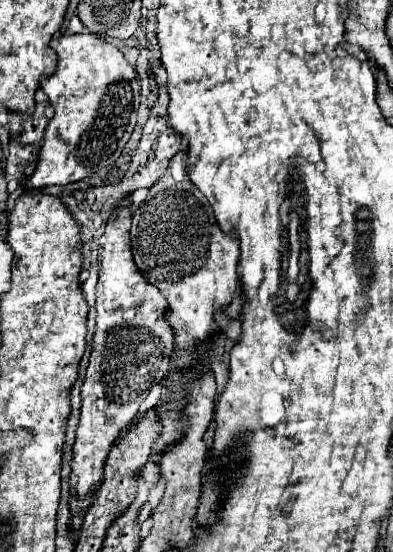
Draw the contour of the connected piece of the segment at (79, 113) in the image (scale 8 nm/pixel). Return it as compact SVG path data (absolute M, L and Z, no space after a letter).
M62 34L52 38L50 46L58 54L58 66L50 78L42 78L40 86L54 108L54 118L46 128L38 166L28 178L34 188L78 182L112 166L130 140L140 106L140 84L134 66L102 36Z

